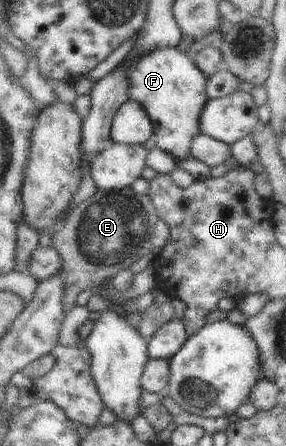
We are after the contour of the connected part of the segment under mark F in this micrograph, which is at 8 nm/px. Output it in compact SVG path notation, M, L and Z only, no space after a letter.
M176 46L161 48L144 54L141 61L136 60L130 64L129 79L133 84L130 87L130 96L147 108L155 123L155 135L159 149L173 155L176 162L192 158L192 145L195 143L195 138L203 134L201 120L204 109L211 101L207 93L209 77L202 72L196 59Z

